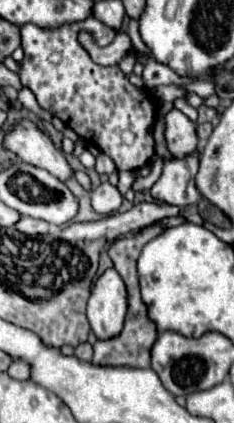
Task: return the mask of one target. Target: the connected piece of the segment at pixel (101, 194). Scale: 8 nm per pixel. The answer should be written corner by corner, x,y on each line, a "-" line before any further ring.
101,183
97,189
91,191
91,205
101,215
115,213
121,207
121,201
121,193
111,183

